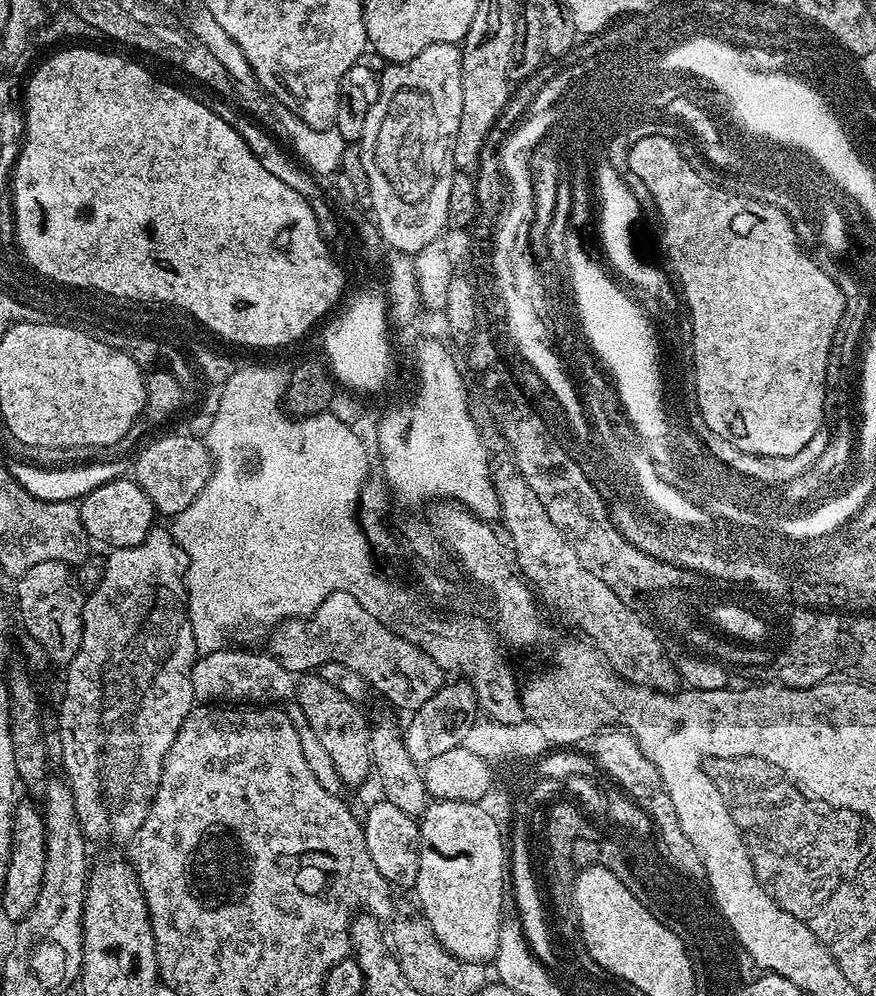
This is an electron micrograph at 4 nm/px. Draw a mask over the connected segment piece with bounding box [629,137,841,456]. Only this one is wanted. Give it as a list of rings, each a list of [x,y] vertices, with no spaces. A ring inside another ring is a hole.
[[[656,137],[642,138],[634,143],[629,150],[629,166],[638,178],[654,194],[656,203],[655,215],[660,216],[660,228],[664,231],[664,248],[668,251],[667,263],[674,273],[675,279],[680,279],[680,288],[684,291],[684,300],[688,303],[692,321],[692,366],[696,369],[696,401],[698,410],[714,430],[726,442],[738,446],[738,450],[746,450],[755,456],[789,456],[798,454],[810,442],[810,438],[819,436],[825,423],[824,391],[827,384],[828,355],[832,343],[826,339],[826,334],[832,333],[834,318],[840,316],[840,308],[832,284],[827,283],[825,276],[820,276],[800,252],[796,252],[796,240],[792,240],[792,232],[788,232],[788,224],[784,224],[784,212],[772,212],[772,207],[764,208],[763,204],[748,204],[748,200],[732,200],[732,196],[724,196],[724,192],[716,192],[716,188],[708,188],[704,180],[696,180],[697,165],[692,165],[682,154],[681,146],[669,140],[657,140]]]

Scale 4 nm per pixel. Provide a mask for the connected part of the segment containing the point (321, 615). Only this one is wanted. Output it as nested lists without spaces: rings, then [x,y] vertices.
[[[335,592],[308,616],[298,620],[285,620],[271,629],[267,651],[288,672],[308,674],[326,662],[342,662],[350,670],[358,670],[369,689],[392,696],[405,704],[408,710],[421,708],[446,683],[446,673],[433,658],[414,642],[395,636],[359,600],[356,592]]]

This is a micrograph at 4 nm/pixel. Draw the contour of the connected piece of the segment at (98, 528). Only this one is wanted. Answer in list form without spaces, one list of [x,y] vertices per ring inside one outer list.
[[[121,478],[98,486],[93,492],[83,496],[79,501],[80,517],[84,531],[93,541],[108,544],[109,549],[138,546],[146,538],[146,534],[154,527],[158,513],[146,498],[146,494],[136,484],[135,479]]]

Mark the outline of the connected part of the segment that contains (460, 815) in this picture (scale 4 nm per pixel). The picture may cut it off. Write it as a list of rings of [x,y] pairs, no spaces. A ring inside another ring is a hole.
[[[437,800],[429,803],[428,807],[419,817],[420,825],[420,861],[418,862],[418,878],[414,895],[420,903],[419,911],[422,913],[428,925],[434,930],[434,934],[438,938],[438,942],[442,942],[442,946],[446,946],[446,950],[450,950],[450,954],[454,954],[465,965],[484,964],[495,961],[498,953],[501,951],[500,934],[502,931],[502,921],[504,916],[504,884],[506,888],[506,836],[505,833],[498,833],[494,827],[494,822],[488,820],[488,816],[481,812],[481,807],[470,802],[454,802],[453,800]]]

